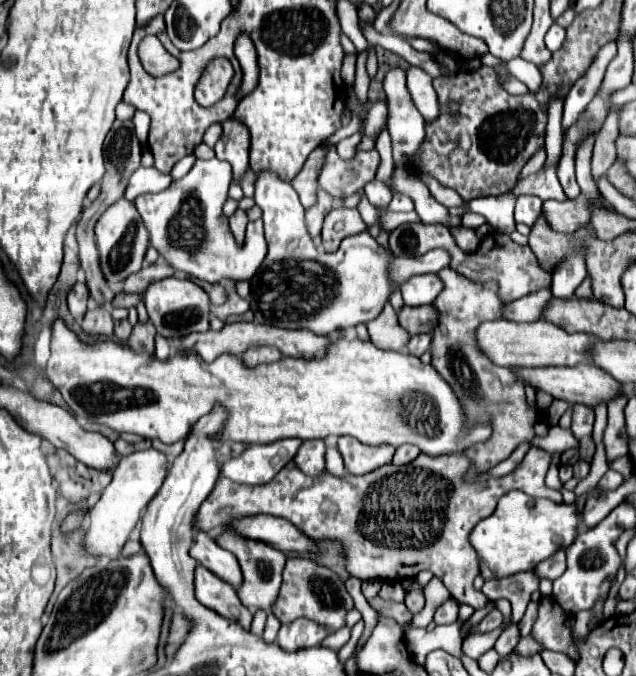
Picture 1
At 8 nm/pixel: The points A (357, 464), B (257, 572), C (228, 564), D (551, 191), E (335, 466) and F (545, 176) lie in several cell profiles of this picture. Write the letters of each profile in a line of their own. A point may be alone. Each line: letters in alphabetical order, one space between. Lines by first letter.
A
B
C
D F
E

